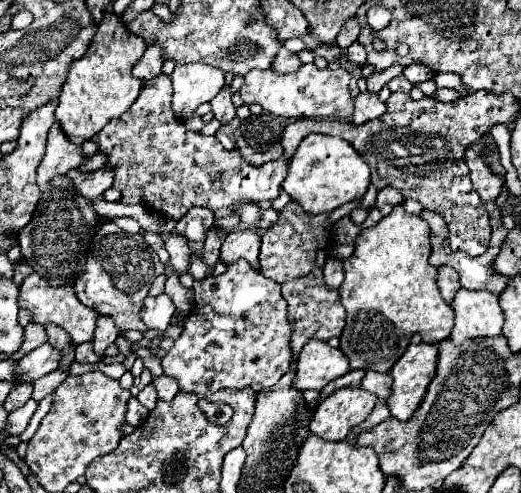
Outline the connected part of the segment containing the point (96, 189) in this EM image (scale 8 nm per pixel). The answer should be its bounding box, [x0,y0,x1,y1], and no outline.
[69,168,113,200]

